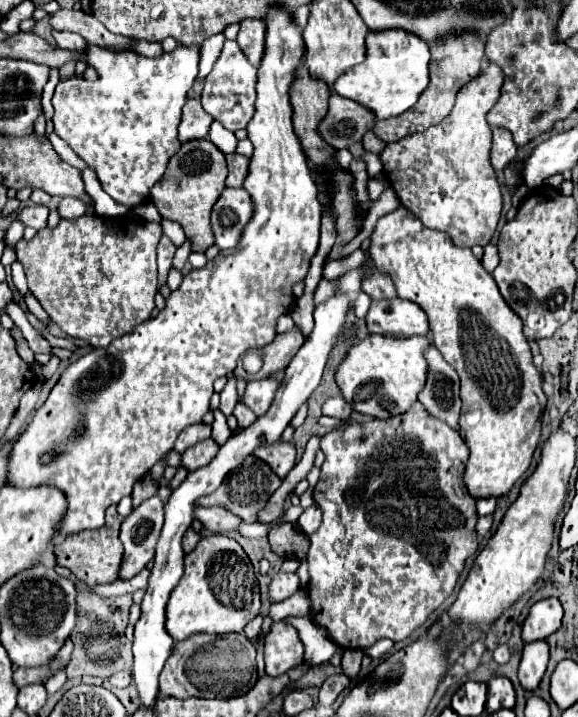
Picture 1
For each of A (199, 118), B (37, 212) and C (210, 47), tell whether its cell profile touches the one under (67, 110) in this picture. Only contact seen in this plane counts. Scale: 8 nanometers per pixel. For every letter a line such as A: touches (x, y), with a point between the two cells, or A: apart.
A: touches (180, 122)
B: apart
C: touches (198, 61)

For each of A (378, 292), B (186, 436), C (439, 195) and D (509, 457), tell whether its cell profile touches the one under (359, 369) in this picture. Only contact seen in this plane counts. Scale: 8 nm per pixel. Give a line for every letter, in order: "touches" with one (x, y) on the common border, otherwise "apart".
A: apart
B: apart
C: apart
D: touches (432, 340)

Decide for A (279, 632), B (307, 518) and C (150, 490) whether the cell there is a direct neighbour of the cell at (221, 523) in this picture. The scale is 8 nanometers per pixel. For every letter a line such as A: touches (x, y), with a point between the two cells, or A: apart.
A: apart
B: apart
C: apart

